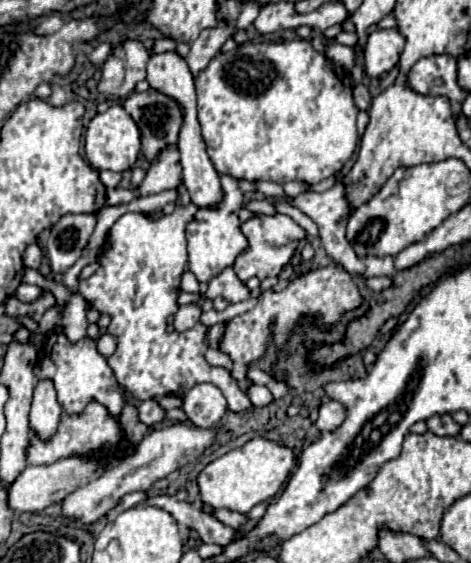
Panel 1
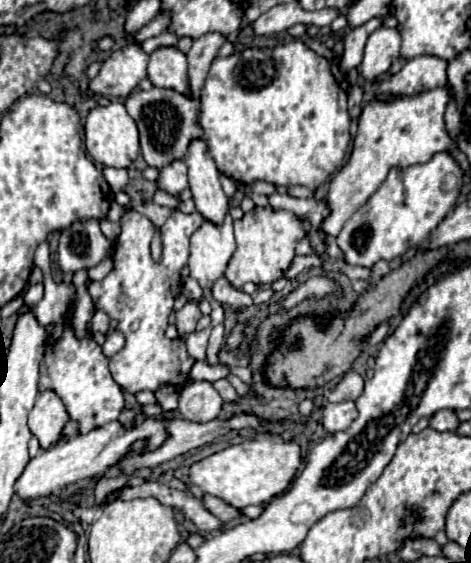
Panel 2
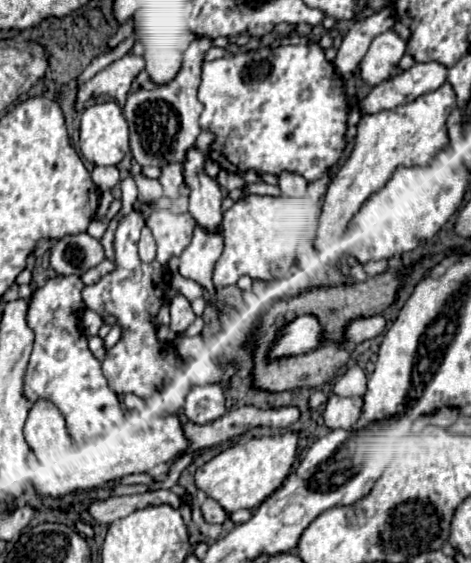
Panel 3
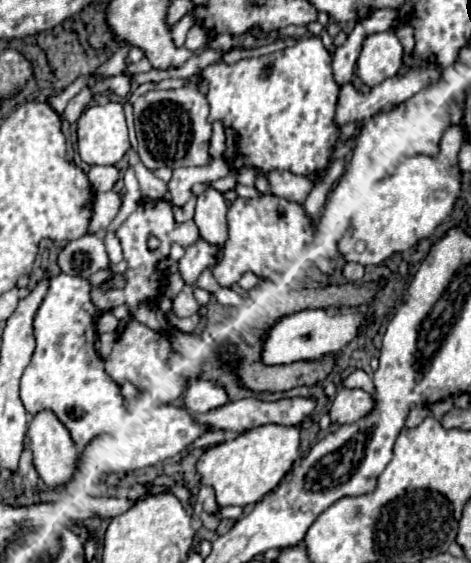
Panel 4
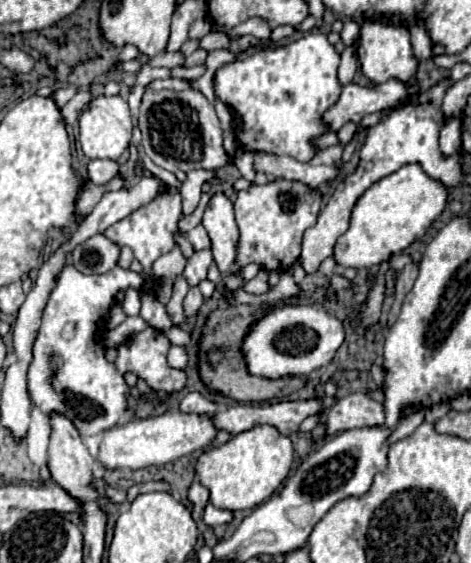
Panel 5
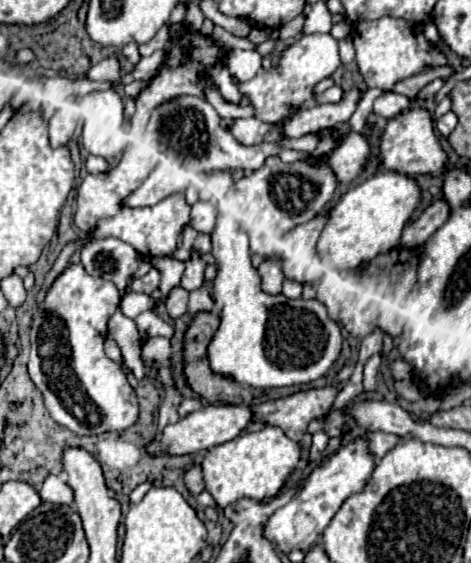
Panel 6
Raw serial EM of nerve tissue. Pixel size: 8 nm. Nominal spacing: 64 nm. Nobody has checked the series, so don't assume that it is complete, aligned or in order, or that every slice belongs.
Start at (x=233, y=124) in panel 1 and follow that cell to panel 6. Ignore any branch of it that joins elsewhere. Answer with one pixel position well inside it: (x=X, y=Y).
(x=276, y=93)

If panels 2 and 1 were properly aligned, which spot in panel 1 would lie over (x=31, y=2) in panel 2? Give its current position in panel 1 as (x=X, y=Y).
(x=36, y=6)

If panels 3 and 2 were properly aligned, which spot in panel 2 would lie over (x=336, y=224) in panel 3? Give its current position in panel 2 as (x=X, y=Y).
(x=334, y=225)

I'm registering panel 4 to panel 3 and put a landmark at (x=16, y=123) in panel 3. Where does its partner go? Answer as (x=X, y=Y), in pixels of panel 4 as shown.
(x=13, y=130)

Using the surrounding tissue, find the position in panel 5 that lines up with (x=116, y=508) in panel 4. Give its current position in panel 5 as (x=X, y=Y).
(x=117, y=507)

